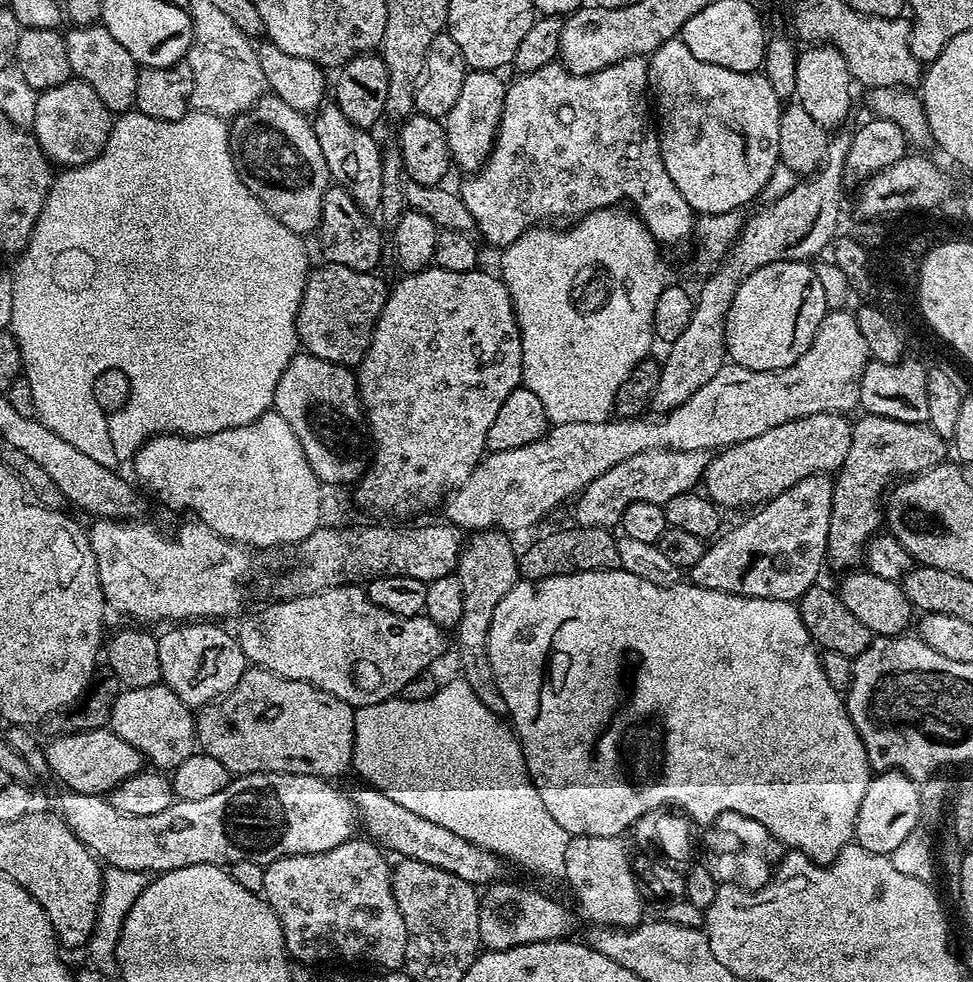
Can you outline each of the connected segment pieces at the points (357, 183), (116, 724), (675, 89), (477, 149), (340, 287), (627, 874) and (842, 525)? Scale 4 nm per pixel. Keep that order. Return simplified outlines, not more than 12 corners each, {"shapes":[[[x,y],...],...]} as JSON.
{"shapes":[[[335,102],[312,129],[329,177],[364,213],[382,198],[382,148]],[[163,683],[121,691],[111,731],[153,769],[190,758],[196,722]],[[652,51],[666,174],[693,213],[736,212],[780,163],[759,71]],[[470,70],[444,137],[451,163],[480,171],[508,93],[496,70]],[[313,267],[303,351],[359,365],[388,300],[376,272]],[[572,836],[563,879],[593,925],[641,923],[624,842]],[[867,414],[832,486],[826,560],[855,569],[882,497],[950,456],[927,424]]]}

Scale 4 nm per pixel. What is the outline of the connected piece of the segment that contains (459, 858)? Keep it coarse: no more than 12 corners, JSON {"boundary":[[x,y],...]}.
{"boundary":[[377,788],[350,792],[367,839],[475,886],[505,861]]}

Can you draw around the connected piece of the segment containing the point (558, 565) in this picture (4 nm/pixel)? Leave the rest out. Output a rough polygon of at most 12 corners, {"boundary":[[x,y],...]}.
{"boundary":[[560,528],[518,556],[545,580],[620,567],[606,528]]}

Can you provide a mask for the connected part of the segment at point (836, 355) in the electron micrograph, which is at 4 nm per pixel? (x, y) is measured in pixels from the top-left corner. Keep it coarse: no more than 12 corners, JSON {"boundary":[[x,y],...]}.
{"boundary":[[829,311],[776,372],[725,363],[656,420],[488,452],[443,519],[513,534],[649,448],[723,450],[848,414],[870,362]]}

